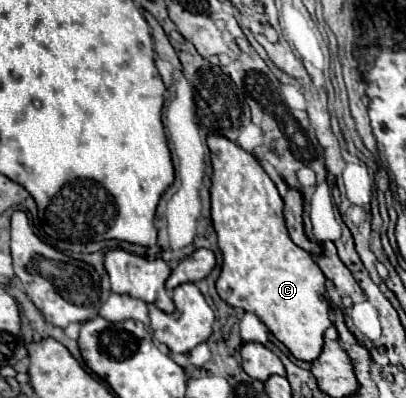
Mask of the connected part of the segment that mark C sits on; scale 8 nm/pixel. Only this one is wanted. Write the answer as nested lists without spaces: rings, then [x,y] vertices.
[[[209,135],[207,145],[211,149],[211,163],[213,163],[211,219],[219,239],[219,249],[223,253],[223,267],[217,279],[217,293],[231,307],[255,313],[269,327],[269,331],[293,353],[293,357],[311,363],[319,357],[323,349],[325,329],[333,325],[329,319],[325,275],[313,261],[311,253],[303,251],[289,239],[283,217],[283,199],[275,183],[261,167],[261,163],[251,153],[243,151],[237,143],[221,139],[221,135]]]

